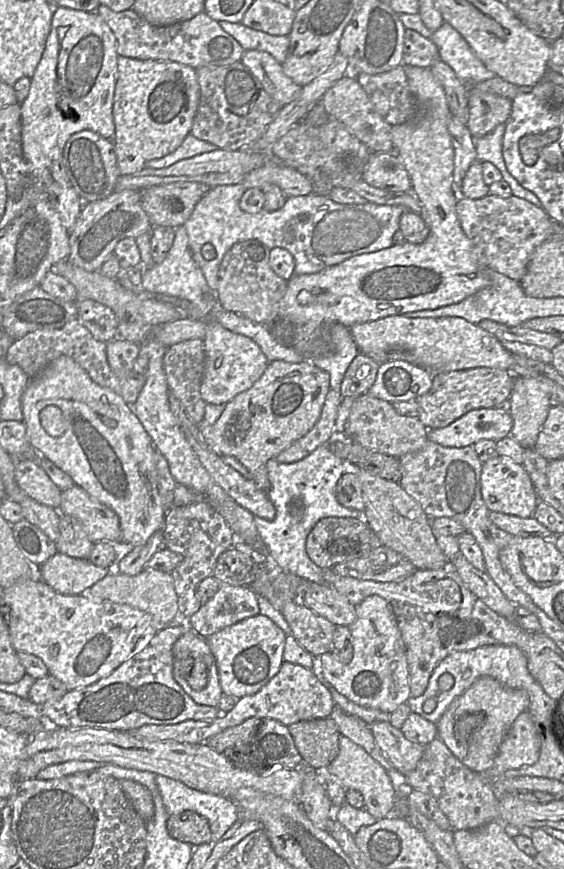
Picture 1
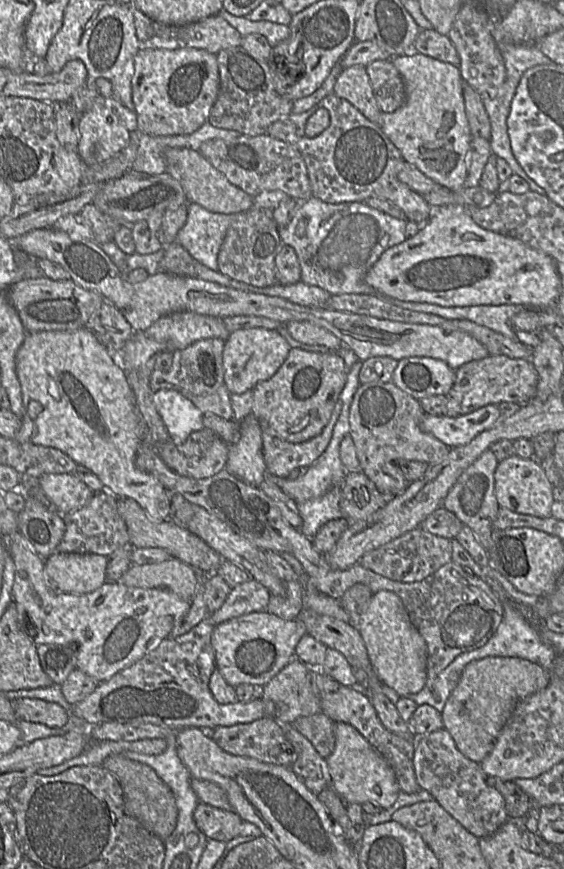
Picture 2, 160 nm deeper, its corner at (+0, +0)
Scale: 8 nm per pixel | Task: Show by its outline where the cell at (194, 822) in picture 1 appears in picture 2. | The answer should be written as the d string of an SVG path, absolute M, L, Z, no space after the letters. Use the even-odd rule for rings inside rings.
M199 803L193 818L197 828L208 839L227 842L240 835L243 820L234 810L223 810Z

